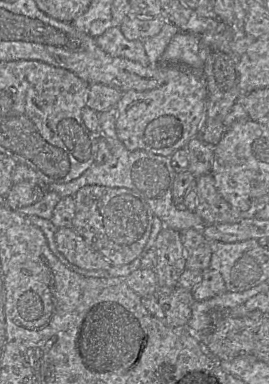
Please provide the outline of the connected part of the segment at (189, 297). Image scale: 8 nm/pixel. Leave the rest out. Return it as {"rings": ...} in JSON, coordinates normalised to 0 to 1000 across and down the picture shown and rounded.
{"rings":[[[680,747],[587,750],[584,776],[628,849],[695,849],[725,786],[710,758]]]}

